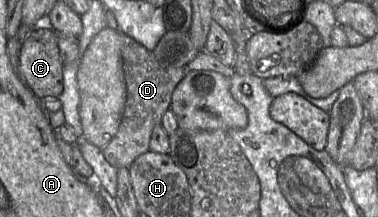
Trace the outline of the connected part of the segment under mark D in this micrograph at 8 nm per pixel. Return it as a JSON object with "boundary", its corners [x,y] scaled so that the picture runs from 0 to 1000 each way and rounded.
{"boundary":[[[323,157],[323,281],[336,401],[333,479],[312,608],[270,687],[283,747],[307,779],[341,774],[357,733],[394,696],[402,604],[426,571],[450,498],[460,410],[497,332],[492,304],[426,300],[405,235],[333,157]]]}

